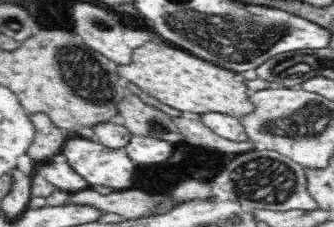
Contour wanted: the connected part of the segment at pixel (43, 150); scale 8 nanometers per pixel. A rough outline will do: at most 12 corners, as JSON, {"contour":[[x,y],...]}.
{"contour":[[29,113],[36,130],[28,154],[34,160],[62,152],[72,134],[44,113]]}

